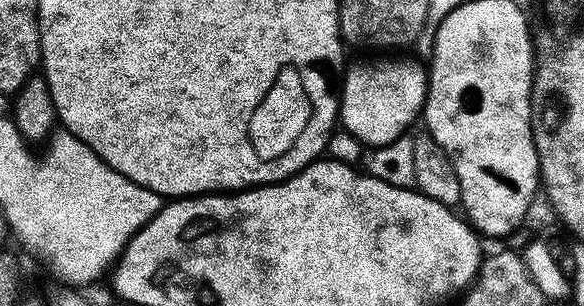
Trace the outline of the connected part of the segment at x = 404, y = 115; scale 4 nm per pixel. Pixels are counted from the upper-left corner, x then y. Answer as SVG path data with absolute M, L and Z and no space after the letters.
M415 62L358 63L345 72L340 84L340 123L346 126L345 134L373 149L403 138L417 119L419 122L428 94L428 71L421 62Z

